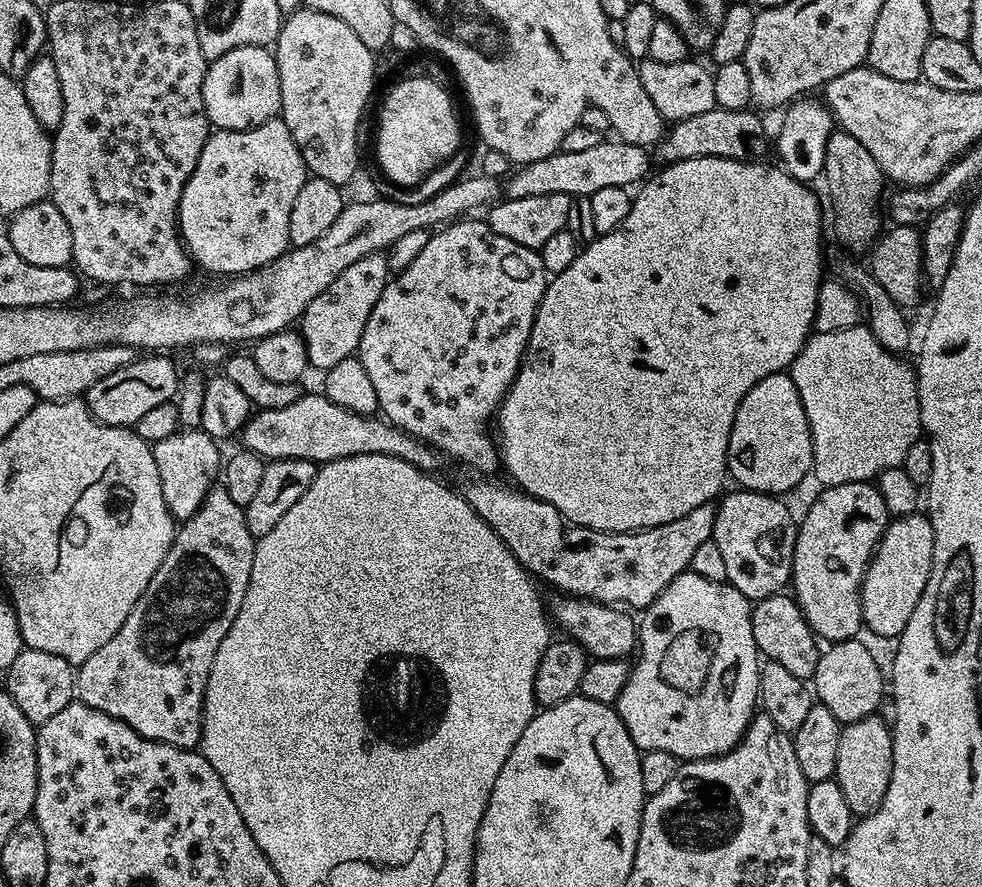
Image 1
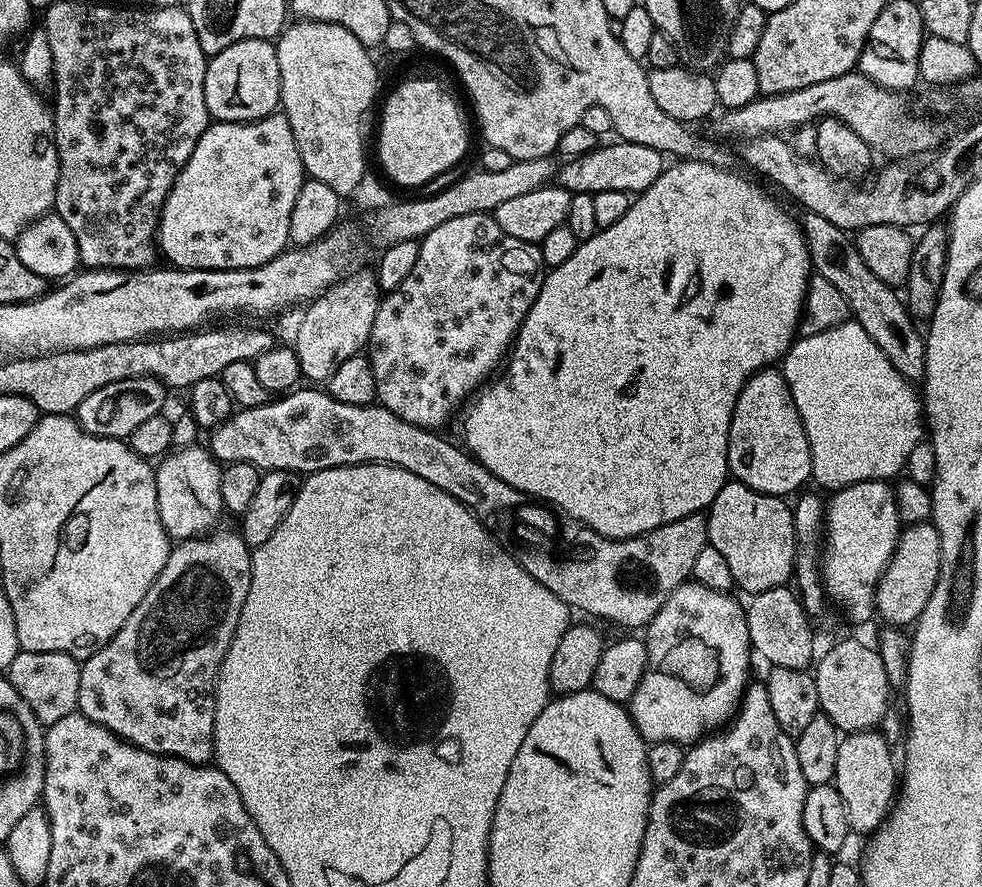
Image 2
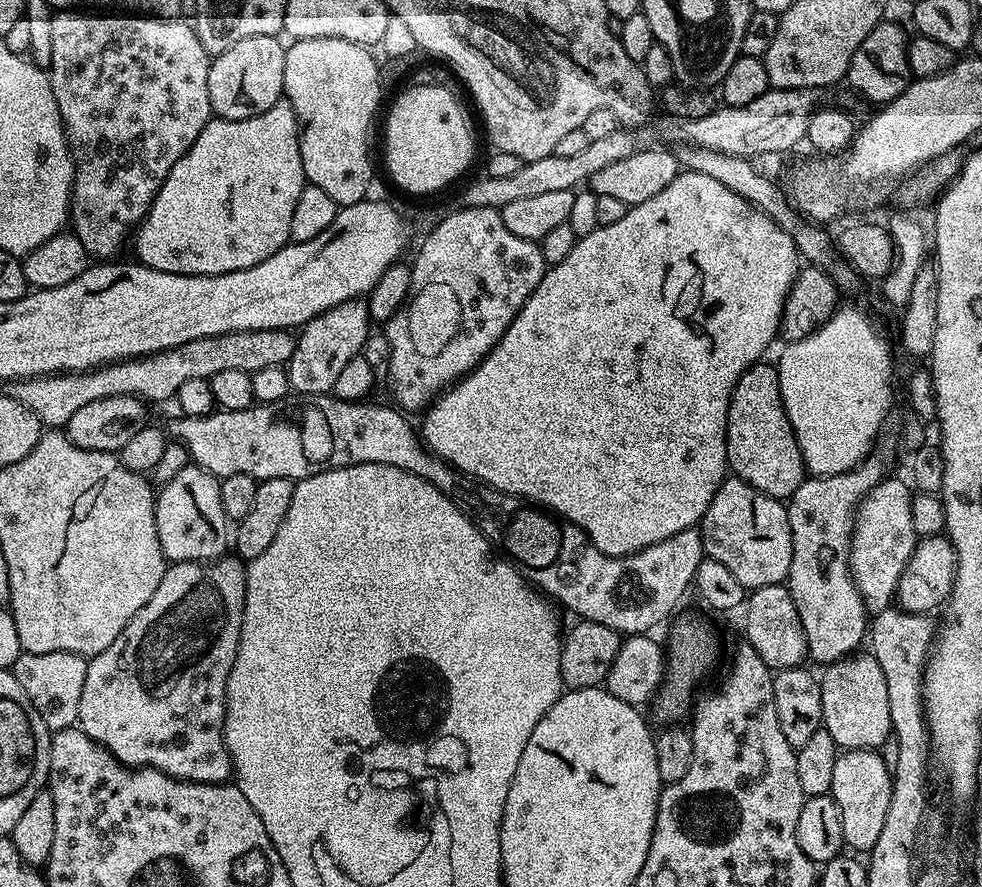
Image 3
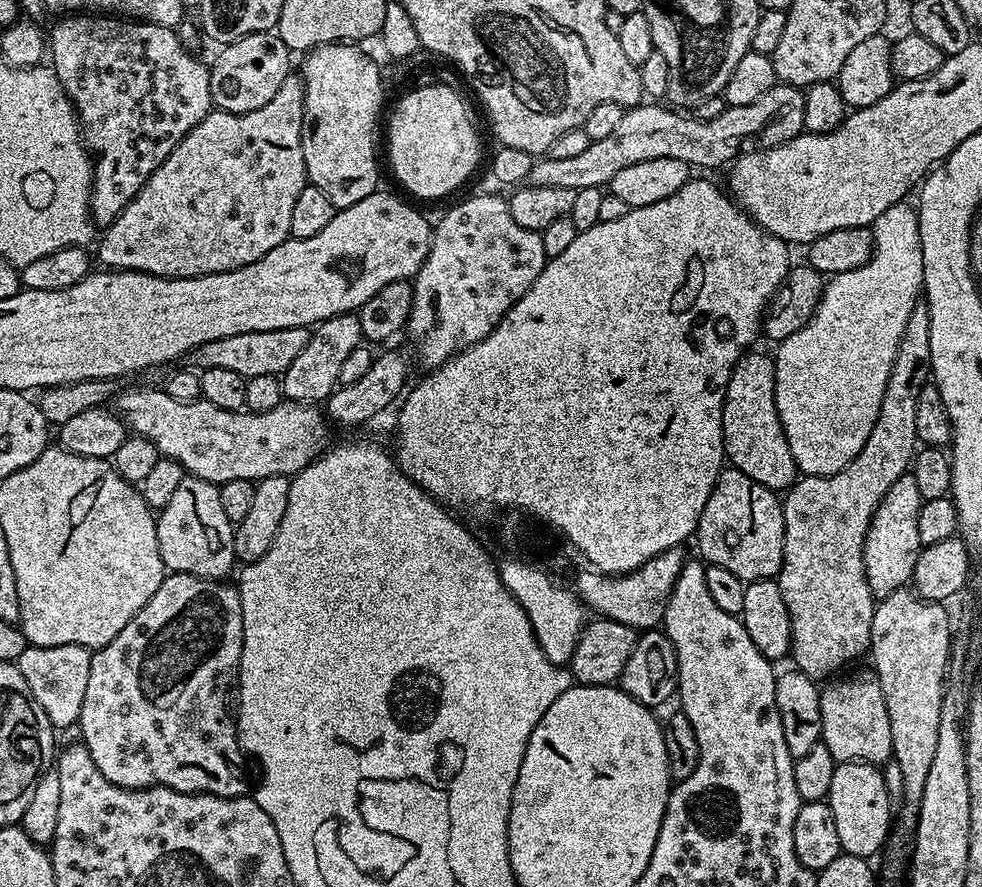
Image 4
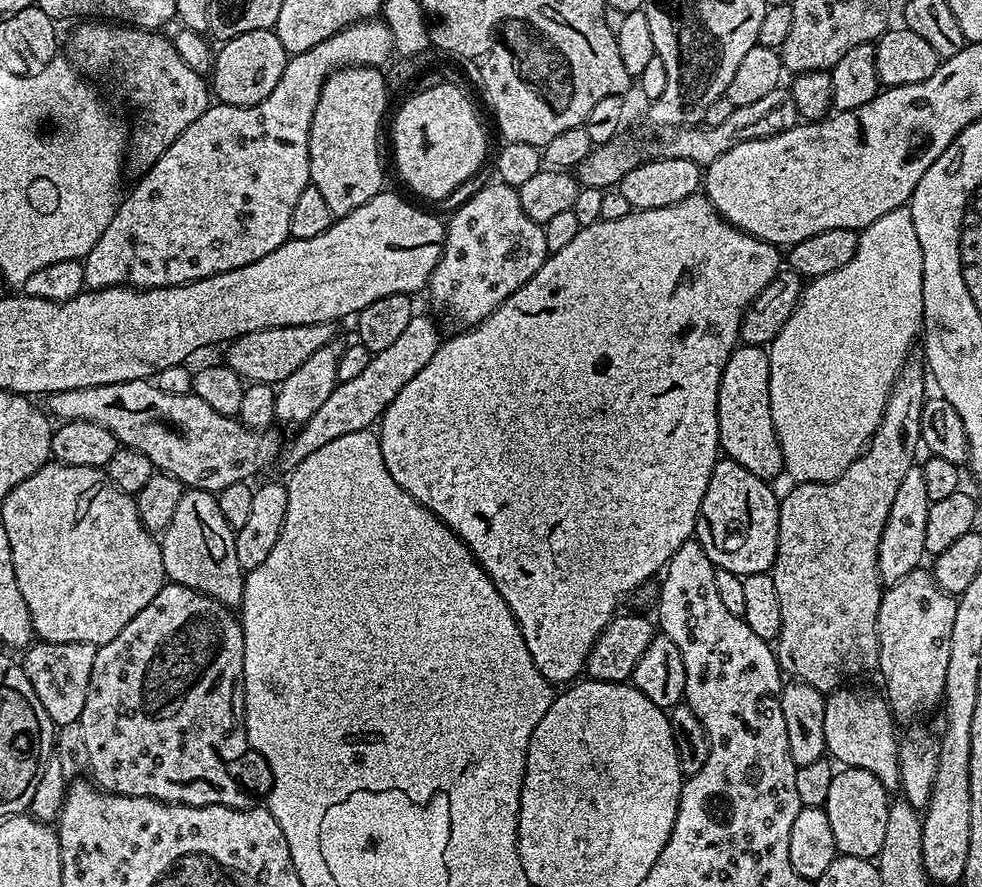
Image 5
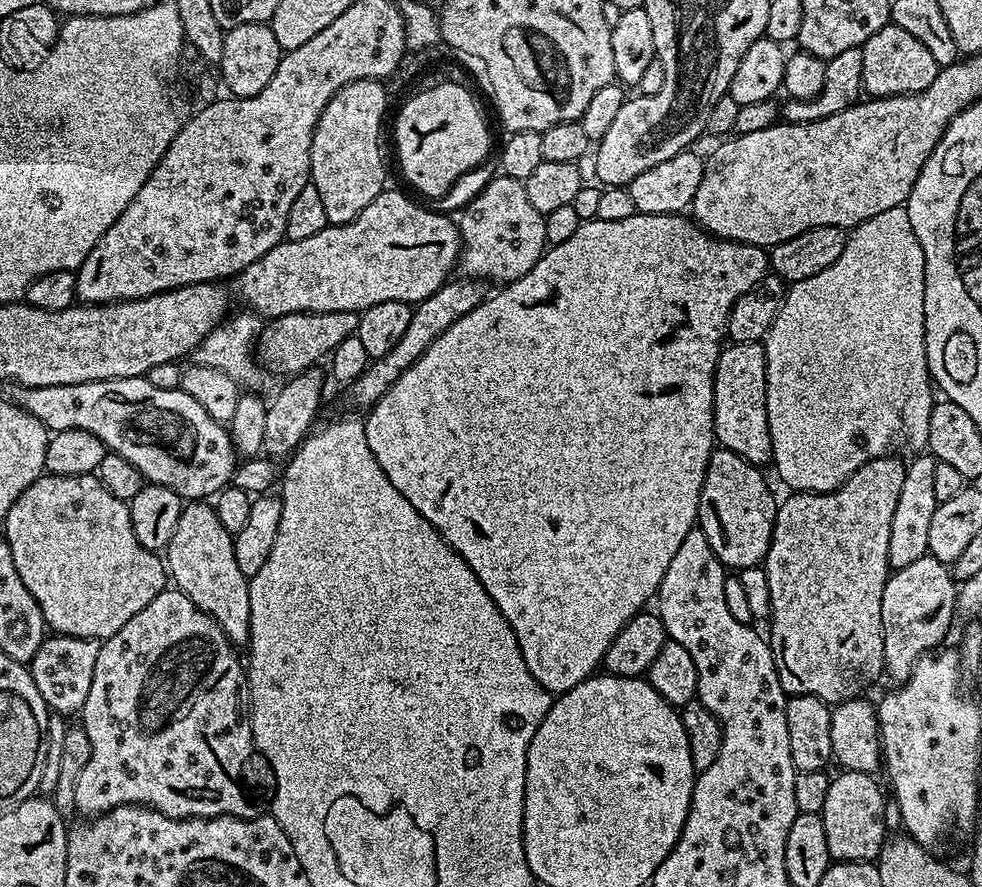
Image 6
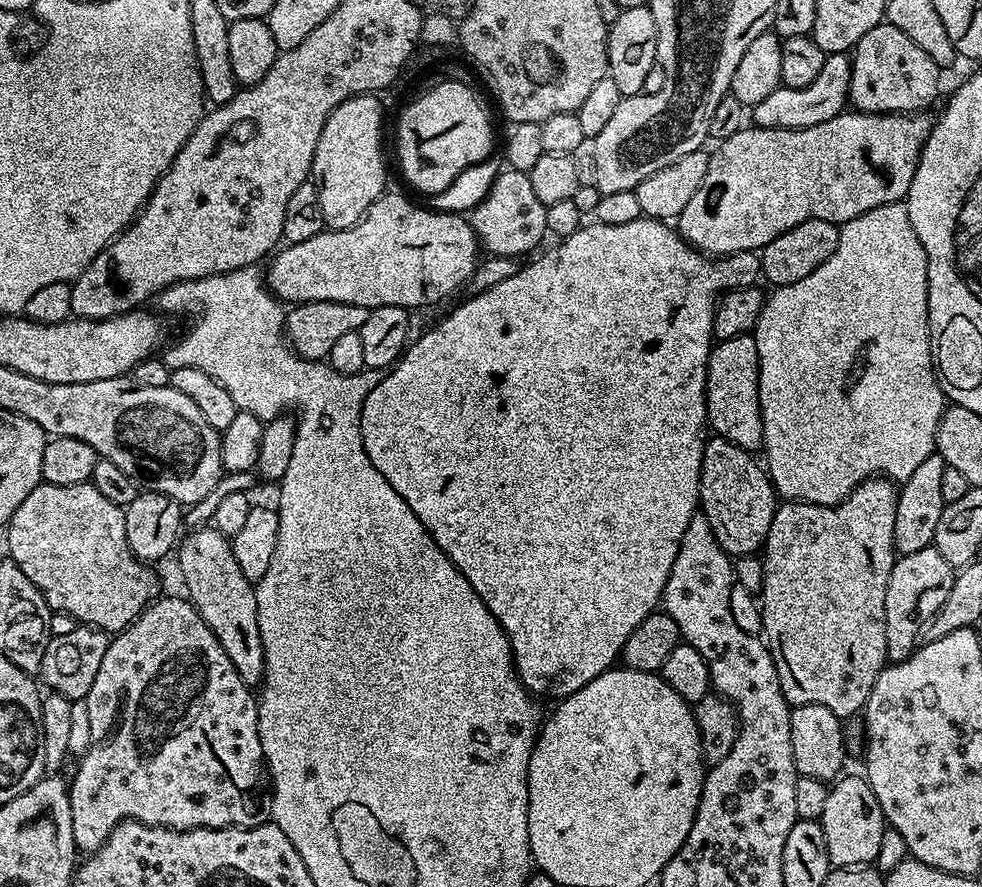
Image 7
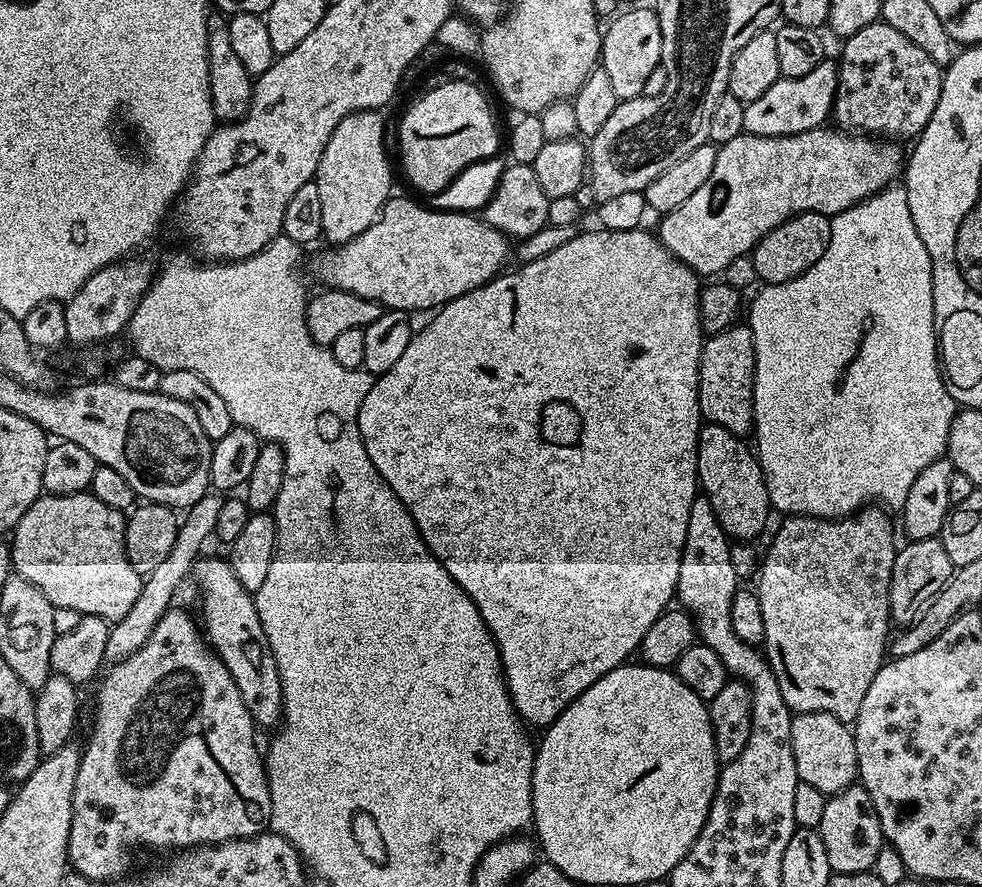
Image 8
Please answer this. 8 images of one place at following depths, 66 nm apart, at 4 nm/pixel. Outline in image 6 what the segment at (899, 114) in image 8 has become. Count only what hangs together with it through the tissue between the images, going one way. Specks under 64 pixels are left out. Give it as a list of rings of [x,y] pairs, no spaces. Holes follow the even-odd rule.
[[[891,22],[882,26],[878,34],[870,34],[860,53],[862,54],[863,91],[872,98],[909,96],[926,90],[926,86],[934,82],[942,67],[938,62],[934,62],[930,50],[926,50],[926,46],[918,42],[918,38],[913,38],[909,32],[902,30],[902,26]]]

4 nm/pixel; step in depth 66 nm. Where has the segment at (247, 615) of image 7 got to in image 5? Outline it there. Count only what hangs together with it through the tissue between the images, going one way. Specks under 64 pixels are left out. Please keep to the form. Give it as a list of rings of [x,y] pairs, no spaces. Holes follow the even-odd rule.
[[[189,488],[178,498],[170,526],[159,537],[164,575],[171,583],[181,584],[206,594],[220,604],[239,605],[244,593],[244,576],[234,554],[236,534],[222,518],[215,495],[201,488]]]

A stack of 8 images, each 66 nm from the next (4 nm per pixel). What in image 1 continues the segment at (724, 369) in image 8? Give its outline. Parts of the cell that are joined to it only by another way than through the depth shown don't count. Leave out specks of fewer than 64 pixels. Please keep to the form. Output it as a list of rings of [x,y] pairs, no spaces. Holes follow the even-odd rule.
[[[775,372],[742,398],[734,414],[734,426],[728,443],[728,476],[749,492],[784,494],[809,479],[812,470],[812,435],[791,375]]]

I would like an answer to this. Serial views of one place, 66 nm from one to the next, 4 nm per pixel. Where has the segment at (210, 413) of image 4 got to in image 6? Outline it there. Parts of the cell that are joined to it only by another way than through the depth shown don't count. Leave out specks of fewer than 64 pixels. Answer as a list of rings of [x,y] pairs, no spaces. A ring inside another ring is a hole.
[[[135,376],[121,380],[95,380],[81,384],[67,384],[66,386],[38,386],[37,388],[23,388],[20,384],[9,383],[3,399],[12,404],[19,404],[27,410],[49,433],[62,430],[90,430],[94,438],[104,443],[107,451],[122,454],[130,466],[137,468],[145,481],[158,486],[170,486],[185,501],[200,502],[205,498],[215,497],[222,488],[229,487],[230,481],[236,473],[238,453],[232,445],[232,437],[225,425],[220,424],[190,394],[174,390],[158,390],[158,386],[151,384],[147,378]]]

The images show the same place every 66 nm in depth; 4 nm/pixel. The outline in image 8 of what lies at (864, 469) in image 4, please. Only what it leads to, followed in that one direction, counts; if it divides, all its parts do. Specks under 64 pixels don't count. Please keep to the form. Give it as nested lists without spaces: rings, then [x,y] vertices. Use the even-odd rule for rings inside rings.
[[[865,506],[850,516],[841,516],[839,520],[820,520],[817,516],[788,516],[780,524],[780,529],[772,536],[768,544],[768,553],[763,553],[758,564],[758,579],[754,591],[762,606],[762,622],[766,626],[766,634],[762,651],[768,657],[768,665],[778,678],[778,690],[782,690],[782,698],[786,698],[786,706],[793,713],[825,712],[834,714],[834,718],[845,722],[855,721],[858,710],[862,706],[862,698],[866,698],[866,690],[870,690],[870,682],[874,682],[874,674],[886,662],[886,651],[890,644],[890,578],[894,570],[894,558],[898,551],[898,543],[892,537],[892,520],[889,513],[880,506]]]

